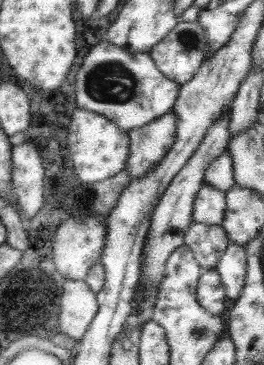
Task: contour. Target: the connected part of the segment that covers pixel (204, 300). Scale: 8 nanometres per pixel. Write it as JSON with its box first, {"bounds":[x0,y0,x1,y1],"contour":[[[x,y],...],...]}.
{"bounds":[196,269,229,316],"contour":[[[216,269],[203,270],[199,278],[196,296],[199,304],[210,314],[223,316],[229,298],[225,294],[225,286],[221,284],[221,276]]]}

